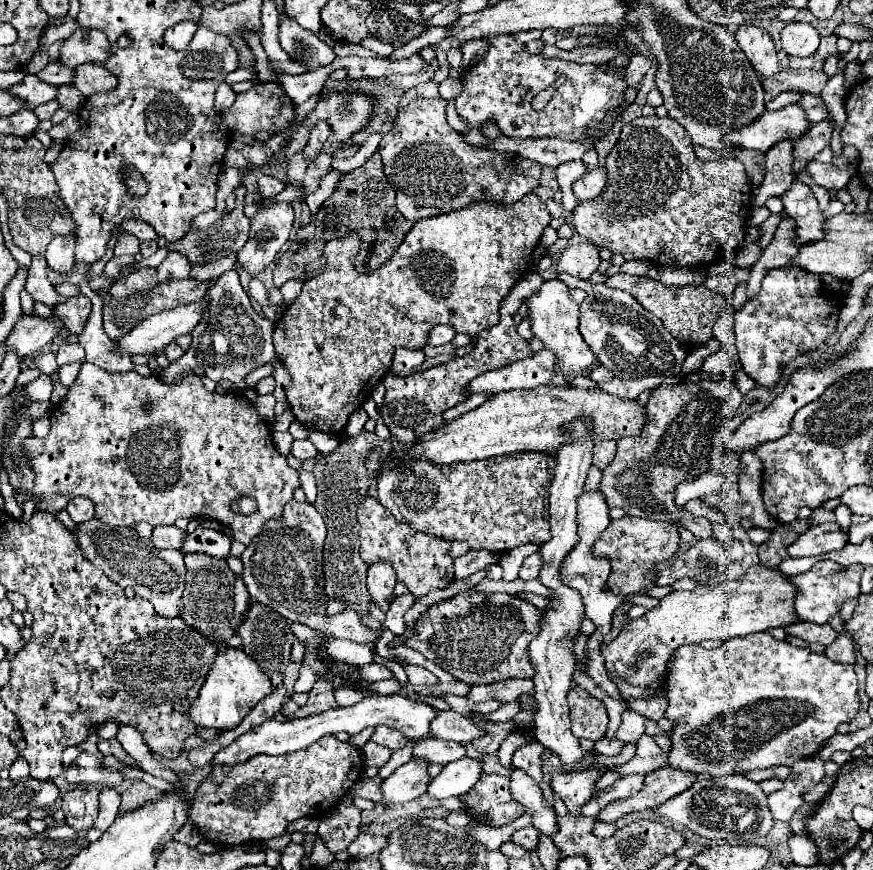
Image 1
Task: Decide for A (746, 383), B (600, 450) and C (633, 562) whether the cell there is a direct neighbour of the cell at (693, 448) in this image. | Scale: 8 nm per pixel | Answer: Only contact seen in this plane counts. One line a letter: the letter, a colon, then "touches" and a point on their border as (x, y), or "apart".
A: touches (737, 387)
B: touches (614, 457)
C: touches (653, 519)

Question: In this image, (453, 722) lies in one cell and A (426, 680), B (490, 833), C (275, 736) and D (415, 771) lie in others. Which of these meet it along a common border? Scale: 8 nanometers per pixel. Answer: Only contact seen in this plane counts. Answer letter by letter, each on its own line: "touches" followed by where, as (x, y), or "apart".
A: apart
B: apart
C: touches (433, 720)
D: apart

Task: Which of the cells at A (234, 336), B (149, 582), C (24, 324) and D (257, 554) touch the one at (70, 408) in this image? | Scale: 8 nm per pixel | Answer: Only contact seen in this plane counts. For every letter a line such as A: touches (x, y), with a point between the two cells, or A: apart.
A: touches (180, 380)
B: touches (111, 525)
C: apart
D: touches (268, 520)

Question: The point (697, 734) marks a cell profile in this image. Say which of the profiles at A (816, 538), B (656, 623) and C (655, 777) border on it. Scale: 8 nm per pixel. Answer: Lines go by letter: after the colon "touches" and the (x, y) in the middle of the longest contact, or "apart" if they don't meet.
A: apart
B: touches (747, 635)
C: touches (685, 769)

